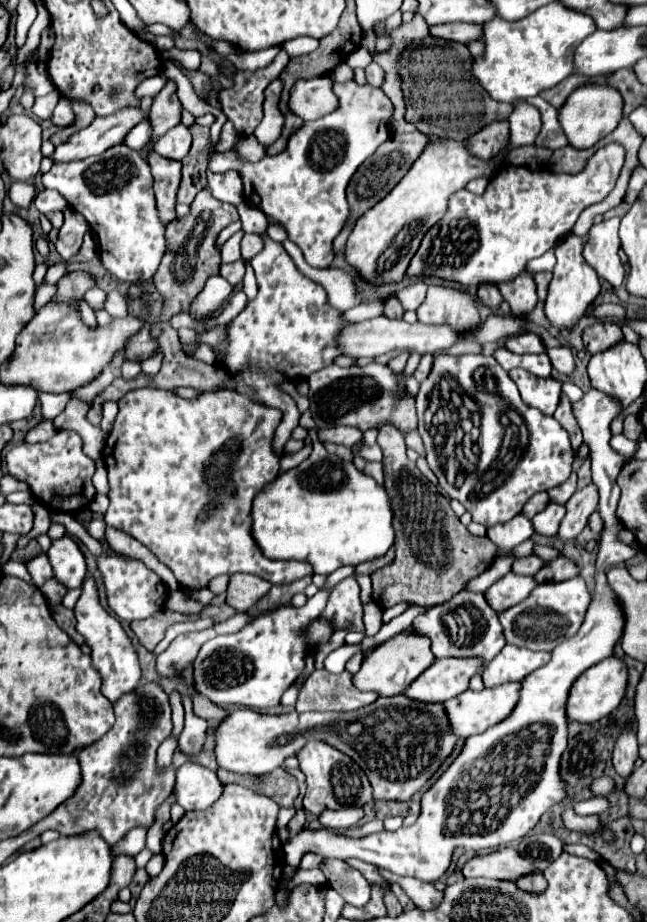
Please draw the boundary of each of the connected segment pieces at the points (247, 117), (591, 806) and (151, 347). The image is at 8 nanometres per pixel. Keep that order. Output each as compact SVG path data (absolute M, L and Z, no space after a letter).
M281 49L271 65L257 71L237 71L233 75L235 85L231 89L221 91L219 95L221 109L227 115L227 119L235 125L241 137L251 135L253 129L261 123L263 89L269 85L269 81L281 75L287 61L289 61L289 55L285 49Z
M591 797L587 801L579 801L575 803L575 813L577 815L603 815L605 811L609 811L611 803L603 797Z
M145 323L145 329L141 329L141 333L137 333L137 337L129 337L129 341L125 343L125 359L127 361L137 361L143 363L145 359L153 357L157 351L157 339L151 335L151 327L153 323Z

